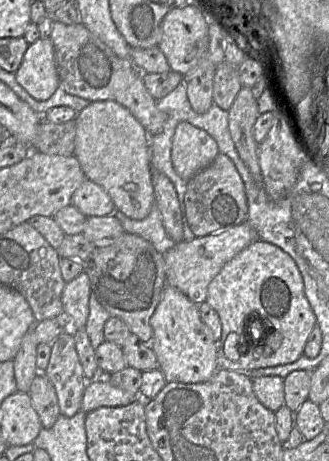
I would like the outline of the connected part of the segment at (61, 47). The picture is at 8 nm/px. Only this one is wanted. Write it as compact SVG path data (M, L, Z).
M55 21L50 39L55 53L59 85L68 94L91 102L115 101L130 111L149 136L163 131L165 114L158 109L157 101L146 90L142 81L142 72L135 67L131 59L118 57L82 23L66 25Z

